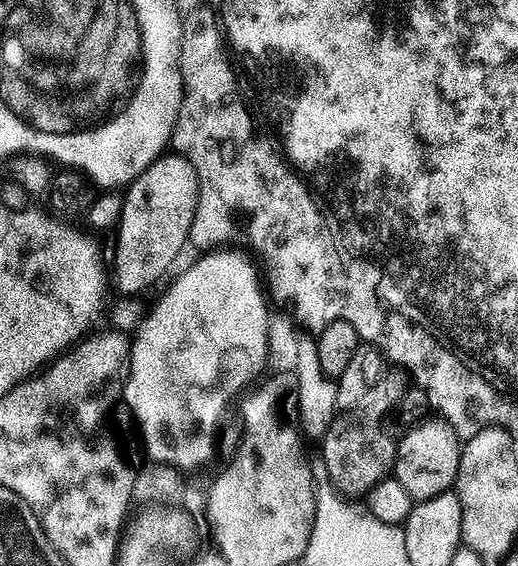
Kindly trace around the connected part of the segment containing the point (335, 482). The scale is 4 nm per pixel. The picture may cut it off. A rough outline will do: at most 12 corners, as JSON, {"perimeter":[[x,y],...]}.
{"perimeter":[[373,401],[334,413],[319,442],[328,485],[364,499],[390,477],[394,435]]}

